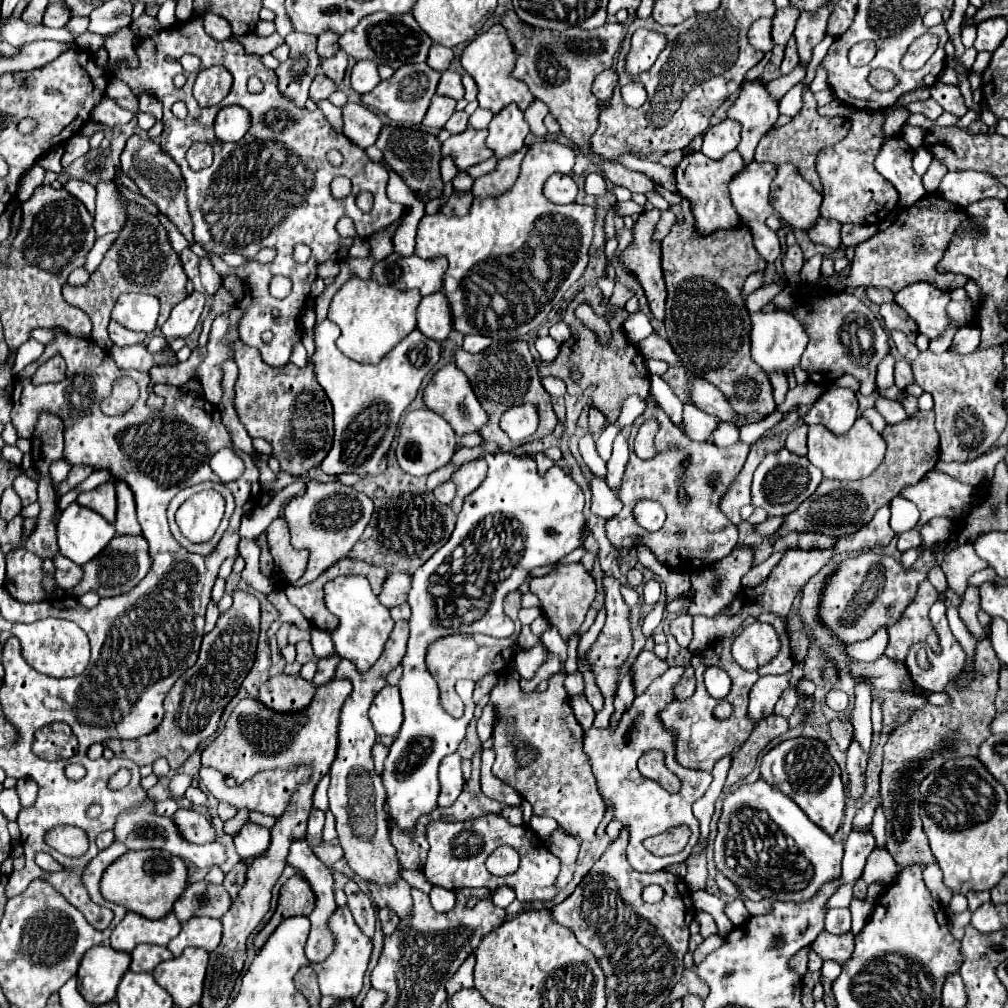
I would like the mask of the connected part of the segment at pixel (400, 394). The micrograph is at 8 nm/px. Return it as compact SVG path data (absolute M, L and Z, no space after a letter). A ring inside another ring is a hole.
M315 321L315 353L309 357L309 363L313 363L315 377L325 389L335 411L333 449L319 467L325 473L375 475L385 469L387 451L395 437L401 413L417 397L423 377L439 361L441 347L437 341L425 337L419 329L415 329L401 343L397 343L377 365L365 365L345 357L335 347L337 337L339 329L333 321Z

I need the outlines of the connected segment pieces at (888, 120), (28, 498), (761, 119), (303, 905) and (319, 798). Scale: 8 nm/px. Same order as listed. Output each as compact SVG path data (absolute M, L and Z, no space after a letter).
M901 107L901 111L893 111L893 109L887 109L885 111L885 135L887 139L897 139L899 137L899 131L901 131L901 125L905 123L905 119L909 117L909 111L905 107Z
M19 475L15 481L13 481L13 489L17 491L17 495L21 497L23 505L29 505L33 501L37 501L37 483L27 477L27 475Z
M761 79L743 81L739 97L729 107L727 117L739 121L743 127L737 151L743 155L747 167L749 163L753 163L753 153L757 143L779 117L779 101L775 101L773 95L767 91L765 81Z
M293 875L281 887L279 901L277 901L277 909L275 909L273 917L269 919L269 923L253 939L253 947L259 951L265 945L265 941L269 939L269 935L279 927L279 923L283 919L295 917L295 915L309 915L311 911L313 911L313 891L305 883L305 879L301 879L299 875Z
M325 775L317 789L315 789L315 795L313 795L313 807L315 809L321 809L321 811L327 811L329 809L329 803L327 803L327 787L329 787L329 775Z

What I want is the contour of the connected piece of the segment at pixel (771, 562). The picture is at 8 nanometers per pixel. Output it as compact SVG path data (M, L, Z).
M777 551L777 553L773 553L767 561L755 565L755 567L741 579L741 585L743 585L743 587L755 587L757 583L763 583L763 581L767 579L767 575L771 573L771 569L779 563L781 555L783 555L783 551Z

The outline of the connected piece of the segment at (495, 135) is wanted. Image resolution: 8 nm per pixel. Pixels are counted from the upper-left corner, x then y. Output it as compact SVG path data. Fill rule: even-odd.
M507 105L493 115L487 145L497 157L505 157L523 147L527 133L529 125L523 119L523 111L517 105Z

